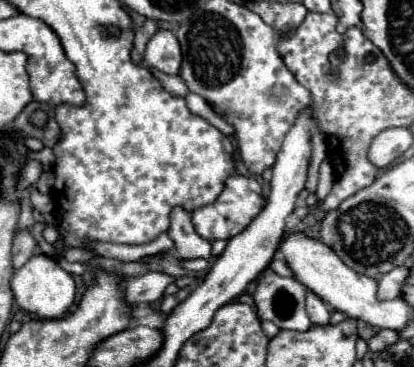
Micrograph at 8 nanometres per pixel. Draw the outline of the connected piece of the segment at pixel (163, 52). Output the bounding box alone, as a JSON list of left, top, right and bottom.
[143,29,181,75]

